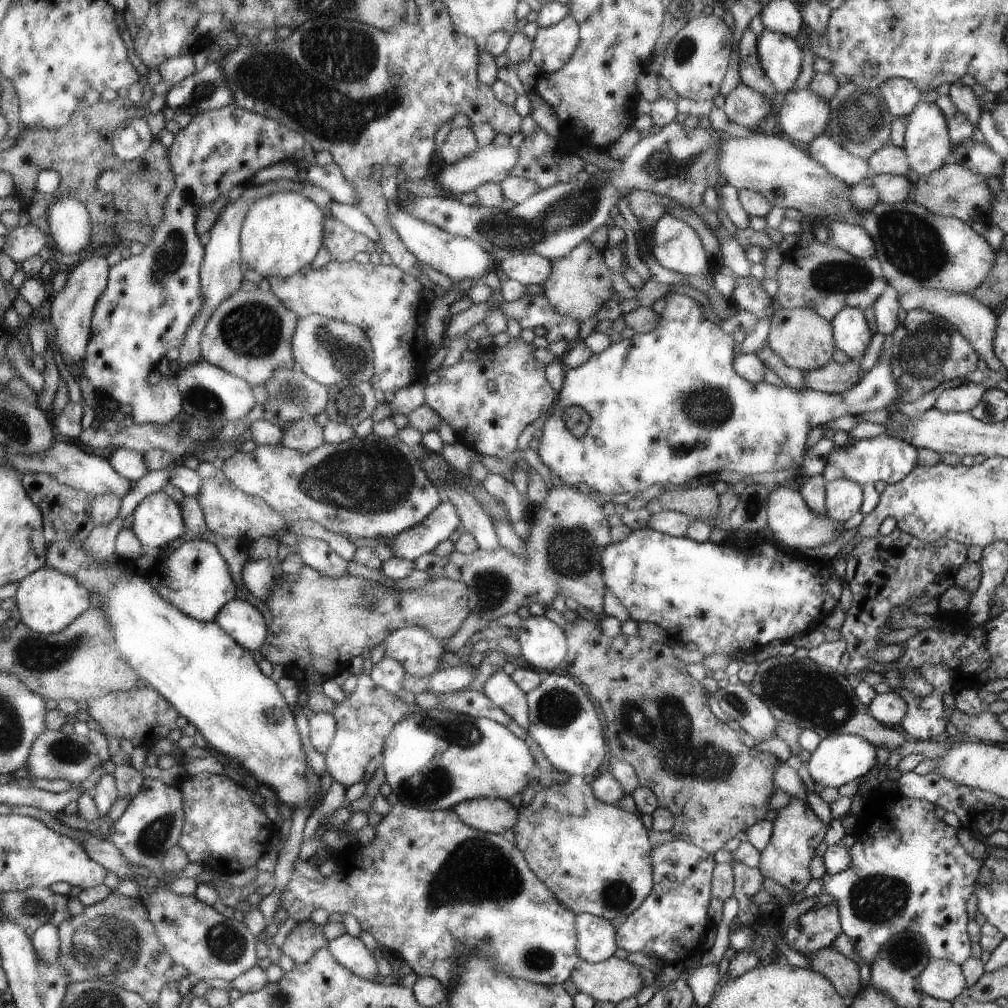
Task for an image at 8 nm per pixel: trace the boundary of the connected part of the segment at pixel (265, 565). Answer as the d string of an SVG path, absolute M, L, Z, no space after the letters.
M250 559L250 563L242 571L245 588L263 601L271 595L274 575L274 568L268 560L256 562Z

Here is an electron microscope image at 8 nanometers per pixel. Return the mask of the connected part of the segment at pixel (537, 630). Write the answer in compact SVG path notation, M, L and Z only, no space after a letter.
M530 615L522 620L517 640L521 655L530 667L552 671L568 655L569 643L565 632L549 617Z

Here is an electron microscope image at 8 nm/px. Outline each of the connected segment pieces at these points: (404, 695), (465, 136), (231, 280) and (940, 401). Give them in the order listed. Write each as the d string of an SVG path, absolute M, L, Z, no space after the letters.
M383 657L373 664L368 675L378 686L385 688L390 694L401 698L407 705L415 703L415 696L401 687L405 668L397 661Z
M470 126L451 128L444 142L439 148L439 156L442 162L452 164L465 156L468 156L479 146L478 141Z
M274 179L259 185L246 186L242 195L237 198L235 202L229 201L226 203L226 206L223 206L212 228L209 230L210 239L205 245L205 253L201 264L201 287L203 288L203 296L205 296L203 308L201 309L201 314L195 319L190 332L187 333L185 342L182 344L182 347L179 348L180 356L178 356L177 361L180 362L180 365L188 366L203 359L200 341L208 319L212 316L213 310L221 302L224 302L224 299L227 299L233 292L236 292L244 281L243 276L246 268L244 267L241 257L240 235L242 223L245 222L245 216L249 212L250 207L253 203L256 203L258 199L264 199L267 196L282 191L300 193L305 197L309 197L311 201L314 201L323 209L326 209L328 213L330 203L334 200L325 188L314 184L312 181L303 179Z
M966 383L946 389L935 400L933 407L943 413L969 413L987 391L983 384Z

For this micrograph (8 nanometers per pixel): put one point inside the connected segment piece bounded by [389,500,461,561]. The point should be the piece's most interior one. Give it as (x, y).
(417, 541)

